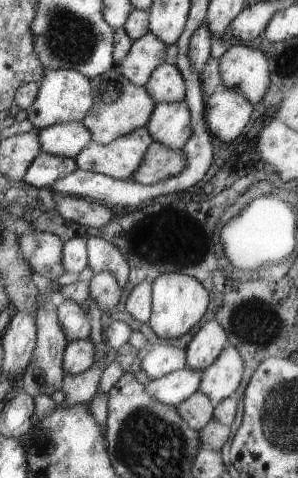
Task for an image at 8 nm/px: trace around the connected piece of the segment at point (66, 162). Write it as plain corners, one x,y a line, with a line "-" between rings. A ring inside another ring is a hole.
41,151
23,180
34,187
53,189
56,182
78,169
75,158
55,156

